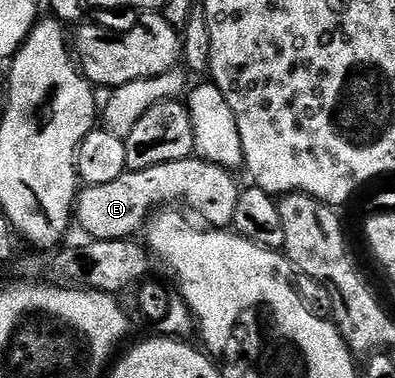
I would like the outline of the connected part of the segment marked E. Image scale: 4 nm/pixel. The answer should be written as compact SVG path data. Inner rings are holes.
M190 157L183 161L167 161L167 165L155 165L151 169L131 171L126 169L115 181L107 185L86 186L77 196L75 204L75 223L86 231L90 240L94 239L133 239L139 228L158 209L166 205L181 205L185 202L193 211L198 211L213 229L225 229L232 224L235 217L235 205L239 202L242 188L233 180L234 172L227 167L220 167L200 157Z

